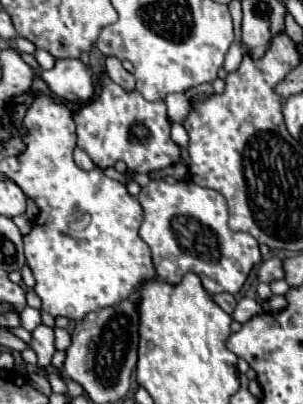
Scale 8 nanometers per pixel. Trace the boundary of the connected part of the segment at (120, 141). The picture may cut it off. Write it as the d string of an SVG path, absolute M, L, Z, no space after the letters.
M106 72L98 76L102 86L100 94L84 104L78 114L74 114L78 146L88 152L98 168L112 166L116 160L124 160L128 172L156 172L180 162L180 146L170 138L170 120L166 114L164 100L150 102L144 100L138 90L122 90L110 80Z

